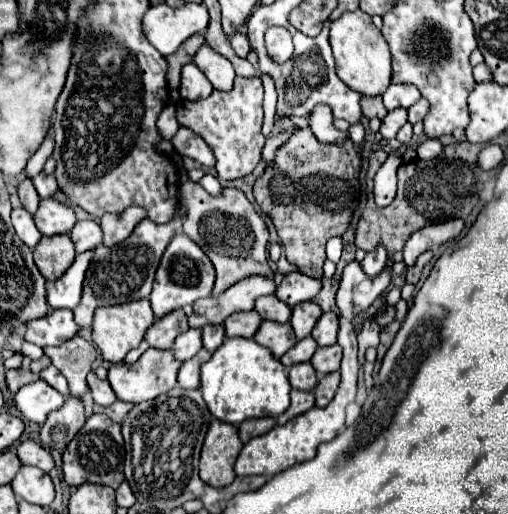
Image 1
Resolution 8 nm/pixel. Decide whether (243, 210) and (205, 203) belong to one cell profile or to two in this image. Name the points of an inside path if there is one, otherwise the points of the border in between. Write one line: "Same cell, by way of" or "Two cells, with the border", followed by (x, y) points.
Same cell, by way of (224, 204)

